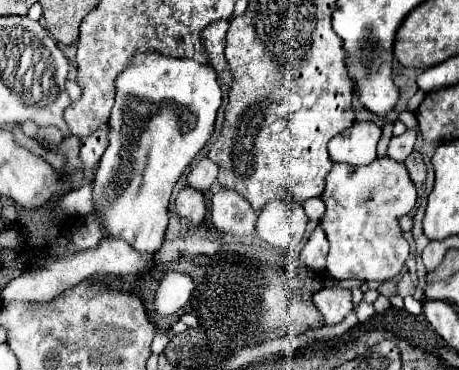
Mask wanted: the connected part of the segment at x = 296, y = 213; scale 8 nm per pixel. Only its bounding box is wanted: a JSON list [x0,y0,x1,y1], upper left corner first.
[257,200,307,250]

